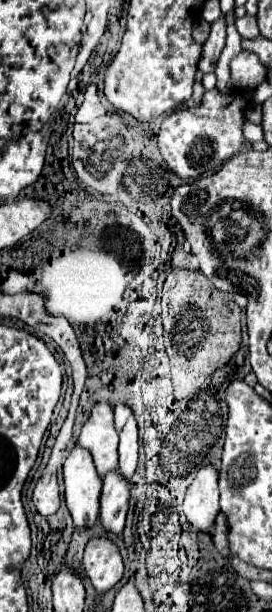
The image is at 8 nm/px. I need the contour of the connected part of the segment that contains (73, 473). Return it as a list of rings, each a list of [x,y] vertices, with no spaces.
[[[79,444],[69,452],[65,464],[65,500],[75,526],[93,526],[99,518],[101,478],[93,466],[91,454]]]

